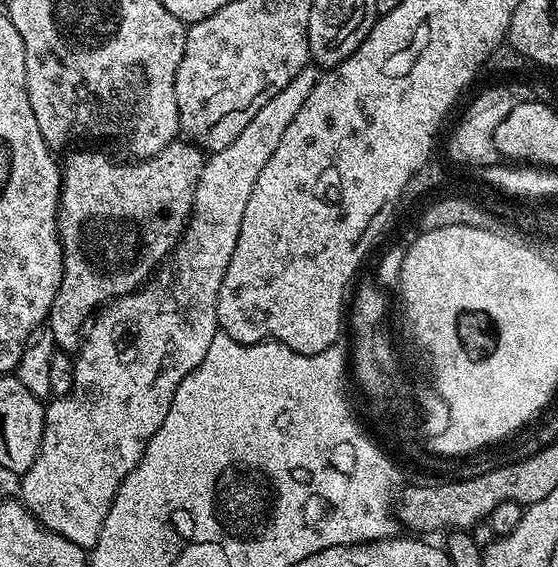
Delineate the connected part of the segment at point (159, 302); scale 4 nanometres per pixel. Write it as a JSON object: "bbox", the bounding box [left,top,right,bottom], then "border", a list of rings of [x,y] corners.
{"bbox":[18,65,318,549],"border":[[[309,65],[302,68],[283,89],[278,89],[278,93],[274,93],[274,97],[270,97],[270,101],[266,101],[266,105],[262,105],[262,109],[258,109],[258,113],[254,113],[253,119],[250,120],[250,125],[246,125],[246,129],[242,129],[242,133],[238,133],[238,137],[234,137],[234,141],[230,141],[230,145],[226,145],[226,149],[213,151],[205,158],[204,168],[198,177],[198,185],[194,193],[192,214],[188,217],[188,225],[184,229],[184,234],[180,236],[179,243],[170,252],[168,258],[156,268],[155,275],[143,287],[140,287],[130,295],[124,295],[120,299],[113,299],[91,320],[90,326],[87,328],[78,348],[78,354],[74,359],[76,368],[74,369],[72,391],[68,395],[53,398],[45,406],[44,432],[42,433],[42,445],[38,449],[38,457],[34,457],[34,465],[30,465],[30,469],[25,471],[19,480],[19,483],[21,483],[18,495],[26,510],[43,527],[58,533],[62,537],[66,537],[66,541],[74,541],[74,545],[85,549],[90,549],[95,545],[102,533],[102,525],[106,521],[106,513],[110,513],[110,505],[114,501],[122,481],[136,468],[142,453],[146,453],[146,445],[150,441],[150,437],[154,437],[154,433],[158,433],[162,421],[166,421],[166,413],[170,413],[170,401],[174,401],[174,393],[178,389],[178,385],[182,385],[184,378],[194,369],[198,369],[198,365],[202,365],[202,357],[206,357],[206,353],[210,349],[210,341],[214,341],[214,337],[218,334],[216,321],[218,289],[222,285],[222,277],[226,275],[226,265],[230,265],[230,257],[234,255],[234,245],[238,243],[238,233],[242,229],[242,213],[246,213],[246,201],[250,201],[250,193],[254,193],[254,185],[258,181],[258,173],[262,173],[262,169],[266,169],[266,161],[270,161],[271,155],[274,154],[274,149],[278,149],[278,141],[282,141],[282,133],[286,133],[286,128],[290,126],[290,121],[294,121],[294,116],[298,114],[298,109],[302,109],[302,105],[306,103],[306,97],[310,97],[310,89],[314,89],[317,78],[318,71],[315,66]]]}

